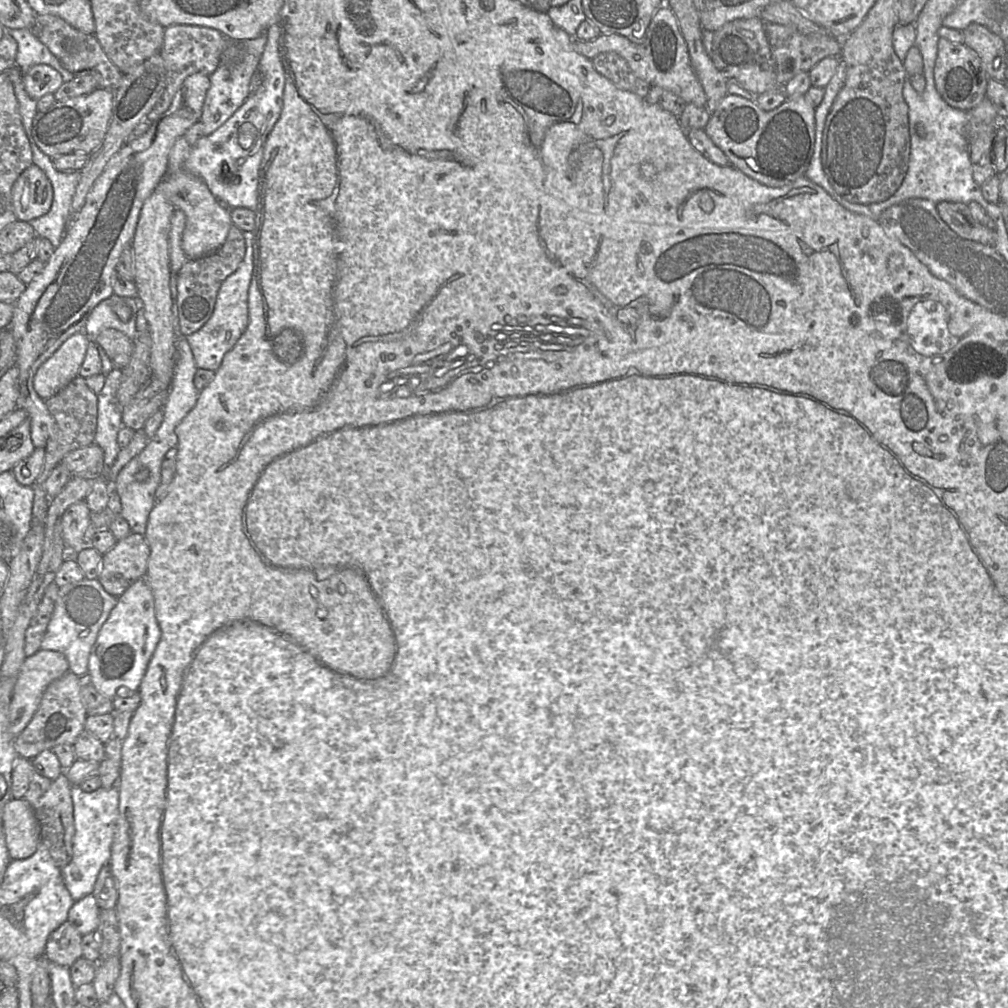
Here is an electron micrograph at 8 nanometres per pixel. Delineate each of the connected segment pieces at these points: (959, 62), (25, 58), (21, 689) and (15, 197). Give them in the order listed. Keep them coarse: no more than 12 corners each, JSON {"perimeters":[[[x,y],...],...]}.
{"perimeters":[[[939,37],[934,80],[950,106],[969,111],[989,76],[973,49]],[[29,29],[6,31],[17,42],[15,65],[22,72],[59,60]],[[40,649],[25,658],[9,705],[17,738],[48,685],[69,670],[66,656]],[[33,163],[14,182],[17,220],[50,210],[53,187]]]}

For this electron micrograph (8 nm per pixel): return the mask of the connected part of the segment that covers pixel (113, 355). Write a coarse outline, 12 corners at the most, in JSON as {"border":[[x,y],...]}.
{"border":[[114,328],[101,329],[94,341],[115,369],[128,364],[134,342]]}

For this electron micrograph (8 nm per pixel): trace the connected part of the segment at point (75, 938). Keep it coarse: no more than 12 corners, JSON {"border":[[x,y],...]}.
{"border":[[67,920],[50,934],[45,958],[70,968],[82,937]]}

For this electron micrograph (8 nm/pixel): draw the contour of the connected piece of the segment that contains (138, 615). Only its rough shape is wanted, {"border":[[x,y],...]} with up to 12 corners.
{"border":[[145,577],[117,598],[88,662],[110,699],[139,691],[161,639]]}

